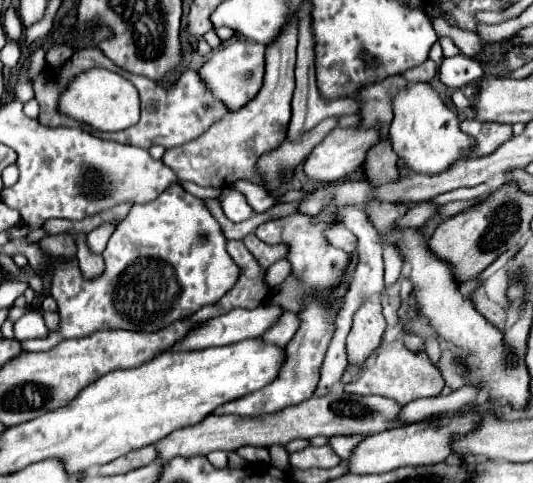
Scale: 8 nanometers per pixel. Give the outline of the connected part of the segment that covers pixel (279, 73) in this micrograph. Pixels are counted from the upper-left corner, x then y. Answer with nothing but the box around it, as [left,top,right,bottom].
[163,24,297,188]

